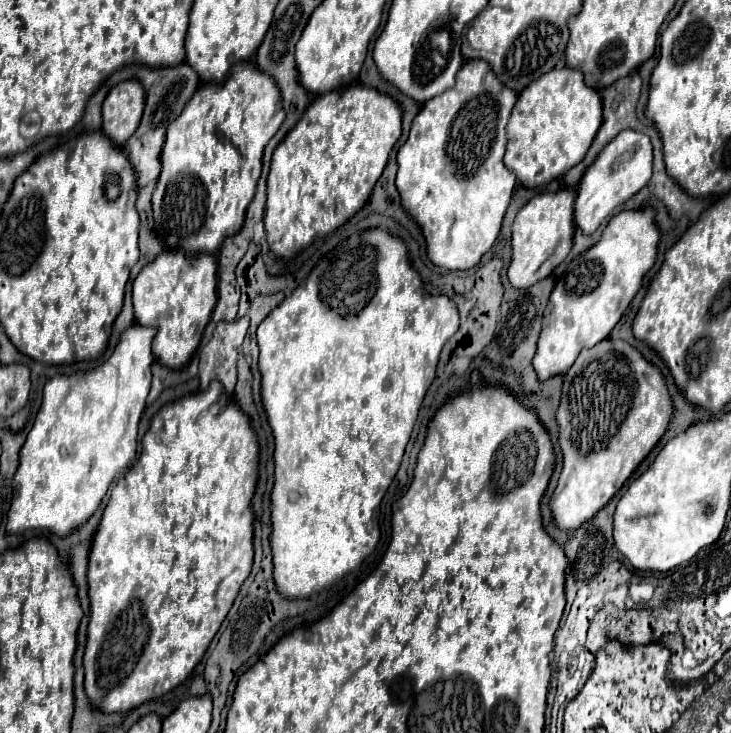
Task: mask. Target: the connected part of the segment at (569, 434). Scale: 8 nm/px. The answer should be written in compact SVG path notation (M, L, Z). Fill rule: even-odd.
M605 339L577 357L573 367L565 373L561 405L557 411L563 469L549 501L557 527L579 529L579 525L595 517L595 513L609 503L609 499L623 487L629 475L663 437L671 411L673 407L661 371L623 339Z

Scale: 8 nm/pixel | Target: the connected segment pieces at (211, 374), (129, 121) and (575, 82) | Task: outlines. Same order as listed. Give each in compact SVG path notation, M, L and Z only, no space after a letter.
M241 317L235 321L221 321L213 333L213 339L201 349L199 361L199 379L201 389L205 391L211 381L219 381L225 387L227 395L233 395L237 381L237 353L245 339L249 319Z
M137 79L117 83L103 101L103 133L123 147L143 115L143 87Z
M563 67L553 69L521 91L507 125L505 165L529 189L551 183L575 167L593 143L603 121L601 97L587 87L583 73Z

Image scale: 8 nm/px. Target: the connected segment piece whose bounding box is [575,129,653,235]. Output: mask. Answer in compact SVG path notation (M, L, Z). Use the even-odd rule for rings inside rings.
M625 129L615 139L611 139L603 151L597 155L597 159L587 167L579 189L577 189L577 201L575 201L575 223L583 231L583 235L595 233L595 229L601 225L601 221L611 215L611 211L631 199L641 187L647 185L653 173L653 147L647 135Z

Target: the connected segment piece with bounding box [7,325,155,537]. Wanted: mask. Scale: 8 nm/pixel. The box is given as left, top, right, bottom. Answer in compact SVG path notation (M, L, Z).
M133 325L123 335L113 355L89 373L59 375L47 381L41 409L35 417L25 445L19 453L19 467L13 477L13 501L9 509L7 533L23 533L27 529L49 529L61 537L71 535L77 527L97 511L111 481L127 469L137 455L139 419L151 387L151 341L155 329Z

